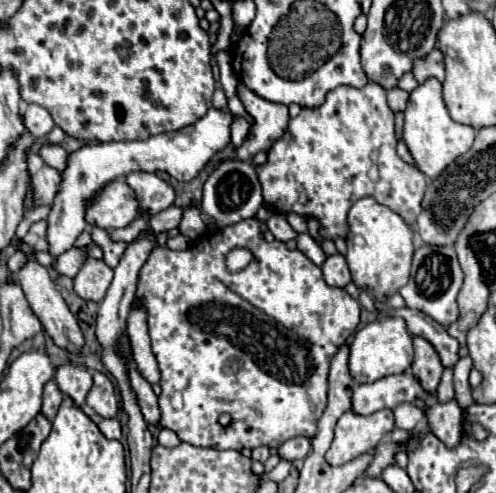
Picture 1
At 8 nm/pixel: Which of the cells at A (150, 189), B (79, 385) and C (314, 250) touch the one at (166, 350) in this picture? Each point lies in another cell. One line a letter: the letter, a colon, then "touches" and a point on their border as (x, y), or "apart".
A: apart
B: apart
C: touches (308, 257)

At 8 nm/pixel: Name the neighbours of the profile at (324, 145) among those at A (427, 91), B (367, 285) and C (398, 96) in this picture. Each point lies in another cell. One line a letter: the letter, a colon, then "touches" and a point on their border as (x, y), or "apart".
A: touches (421, 171)
B: touches (378, 202)
C: touches (387, 103)

